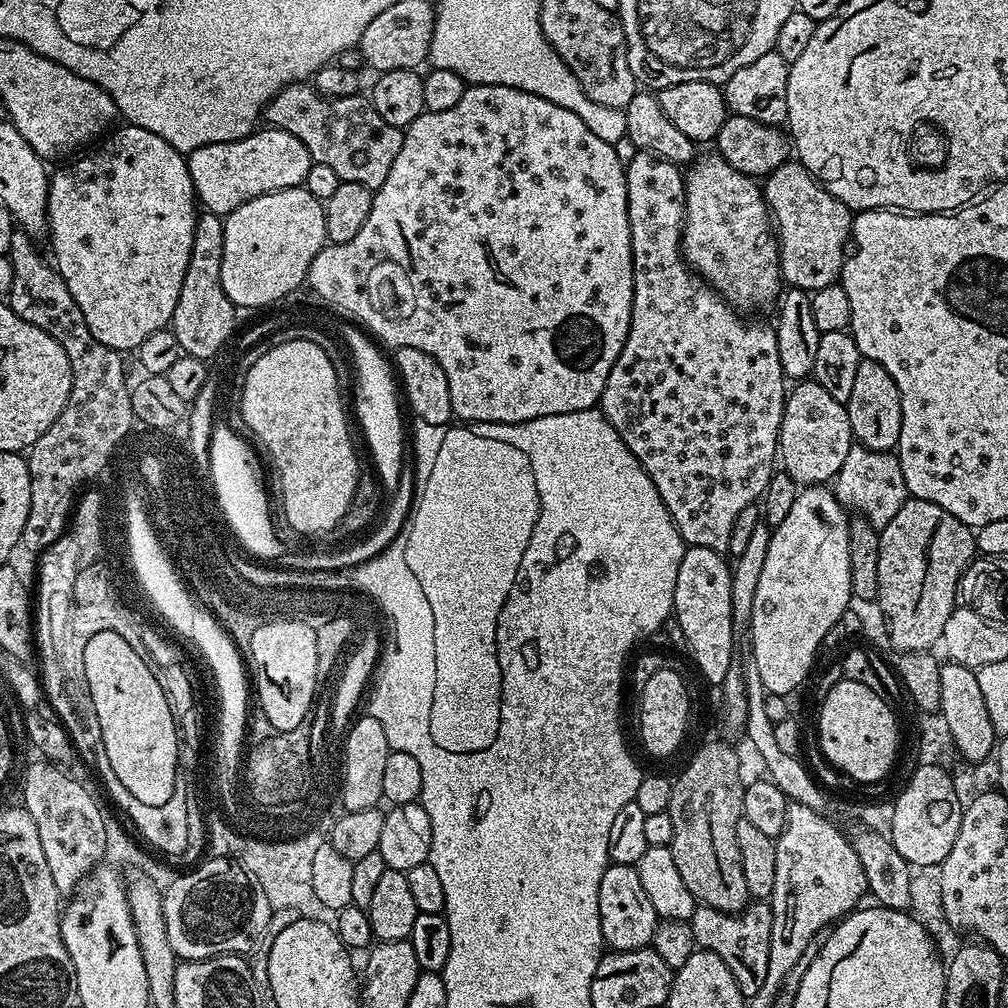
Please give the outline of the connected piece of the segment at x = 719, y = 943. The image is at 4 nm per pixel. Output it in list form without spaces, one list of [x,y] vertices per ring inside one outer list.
[[[752,902],[743,911],[723,912],[700,904],[694,910],[691,921],[692,933],[696,939],[697,949],[716,952],[726,966],[730,966],[730,974],[734,974],[734,982],[738,982],[740,993],[751,998],[762,990],[766,982],[766,962],[770,958],[772,945],[772,905],[768,902]]]

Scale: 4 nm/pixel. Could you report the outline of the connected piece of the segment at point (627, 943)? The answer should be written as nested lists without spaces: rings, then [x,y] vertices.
[[[609,863],[598,886],[598,918],[602,926],[602,938],[611,951],[629,952],[651,945],[658,917],[654,906],[650,906],[650,898],[646,898],[636,865]]]

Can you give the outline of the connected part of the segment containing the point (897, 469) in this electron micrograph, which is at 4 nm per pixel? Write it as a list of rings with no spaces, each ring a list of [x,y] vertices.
[[[855,442],[850,446],[850,454],[846,454],[846,462],[842,462],[842,470],[834,477],[834,491],[841,508],[864,516],[877,530],[885,528],[910,498],[906,478],[902,478],[899,455],[895,451],[870,450]]]

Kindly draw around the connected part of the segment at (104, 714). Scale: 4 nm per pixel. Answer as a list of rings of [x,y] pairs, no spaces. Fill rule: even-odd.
[[[102,630],[102,634],[94,634],[83,641],[84,673],[90,686],[90,698],[94,698],[94,710],[98,712],[102,742],[108,757],[112,759],[112,768],[120,772],[120,780],[140,796],[140,800],[148,800],[148,804],[160,804],[160,800],[168,797],[168,788],[172,788],[172,764],[176,760],[176,744],[172,744],[172,720],[168,720],[168,708],[164,708],[164,696],[160,696],[160,688],[156,688],[156,680],[148,676],[148,668],[132,656],[134,649],[119,635],[110,630]]]

